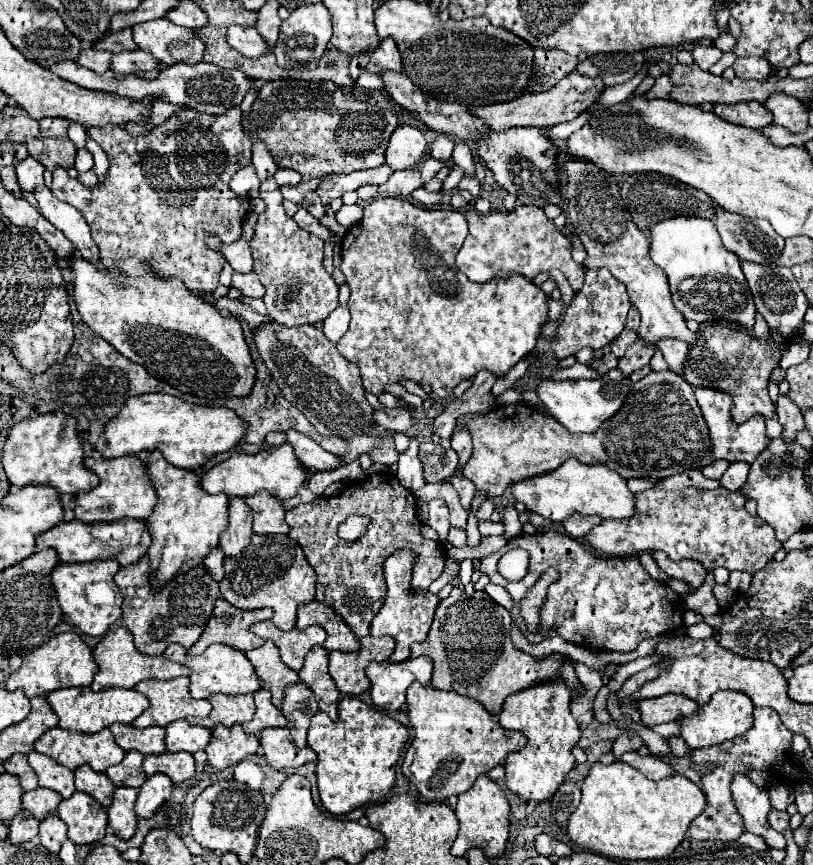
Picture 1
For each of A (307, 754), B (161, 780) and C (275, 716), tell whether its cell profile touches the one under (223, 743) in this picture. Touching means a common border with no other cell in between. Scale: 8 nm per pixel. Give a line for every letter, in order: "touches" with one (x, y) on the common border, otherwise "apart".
A: touches (259, 742)
B: apart
C: touches (247, 732)

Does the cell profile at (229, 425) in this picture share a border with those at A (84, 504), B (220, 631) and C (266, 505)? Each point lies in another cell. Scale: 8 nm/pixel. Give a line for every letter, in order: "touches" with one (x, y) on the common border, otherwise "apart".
A: touches (117, 456)
B: apart
C: apart

